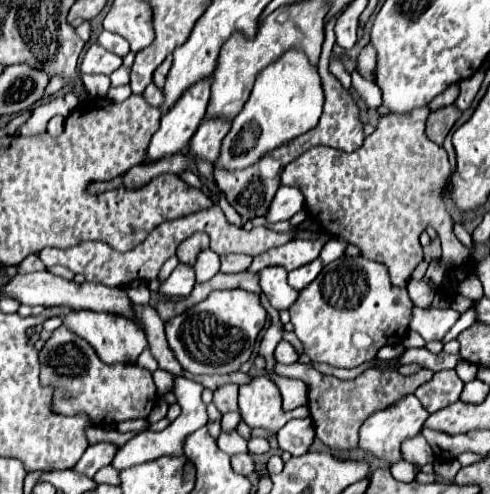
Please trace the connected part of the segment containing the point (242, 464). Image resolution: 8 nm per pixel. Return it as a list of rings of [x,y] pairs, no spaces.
[[[238,453],[238,455],[232,455],[230,457],[230,463],[234,467],[234,471],[238,471],[240,475],[250,475],[254,473],[254,461],[248,453]]]

